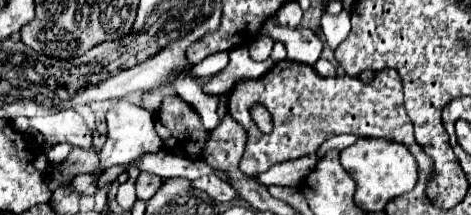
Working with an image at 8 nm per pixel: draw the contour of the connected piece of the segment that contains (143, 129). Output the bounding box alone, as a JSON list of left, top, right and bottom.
[92,100,164,178]

